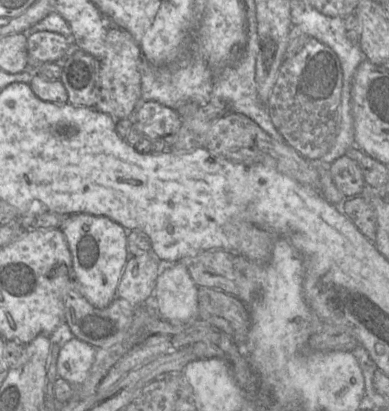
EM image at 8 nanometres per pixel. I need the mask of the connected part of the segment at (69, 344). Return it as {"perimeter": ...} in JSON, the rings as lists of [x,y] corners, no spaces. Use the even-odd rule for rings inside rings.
{"perimeter":[[[76,337],[68,340],[57,358],[57,374],[73,387],[81,385],[94,363],[96,348]]]}

